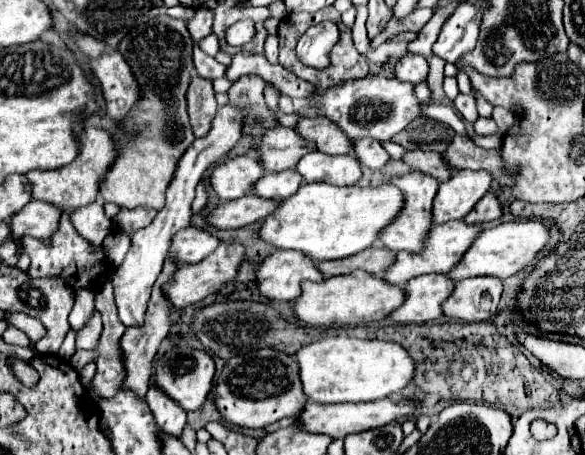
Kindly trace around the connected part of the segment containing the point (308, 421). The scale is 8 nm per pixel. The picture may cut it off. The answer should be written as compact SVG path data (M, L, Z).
M378 399L370 403L342 403L342 405L318 405L314 401L306 401L304 409L296 417L296 425L300 421L300 429L308 433L322 433L330 435L332 439L342 439L350 433L360 433L366 429L374 429L378 425L388 425L390 421L402 421L414 415L414 405L410 401L394 405L390 399Z

